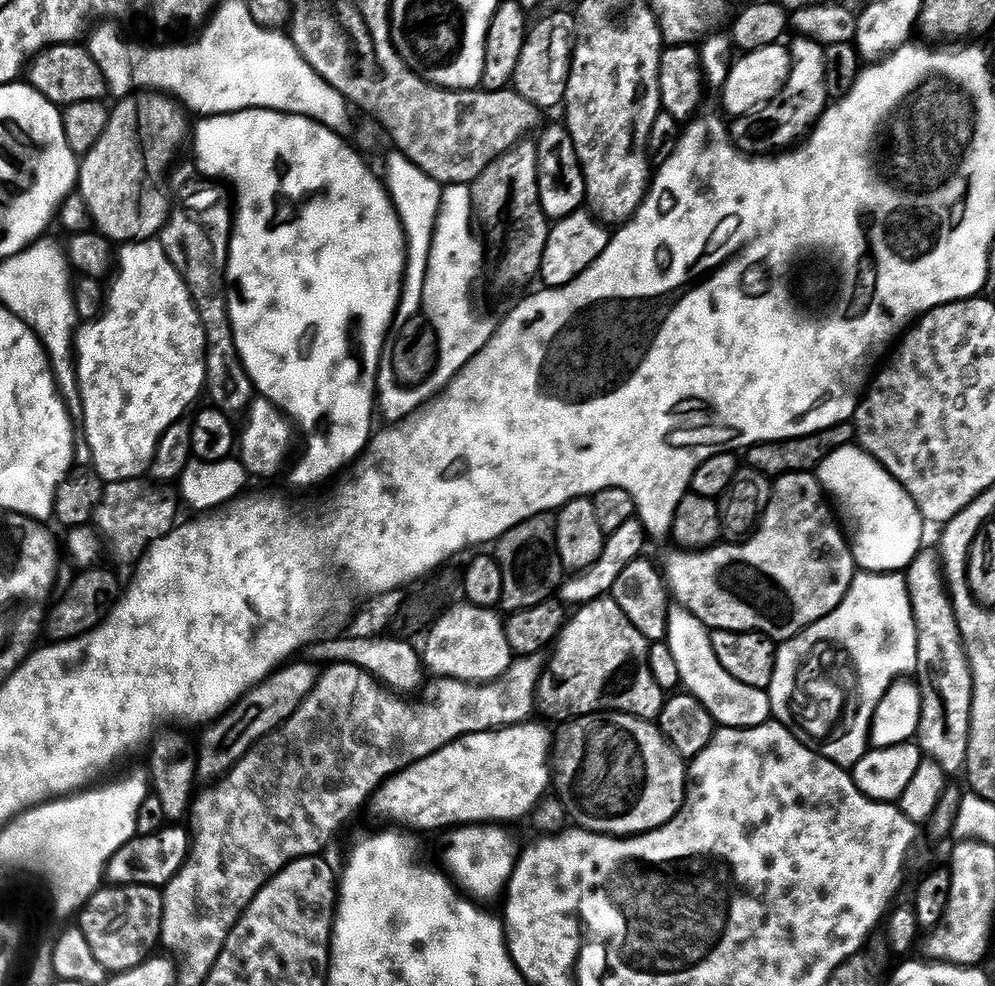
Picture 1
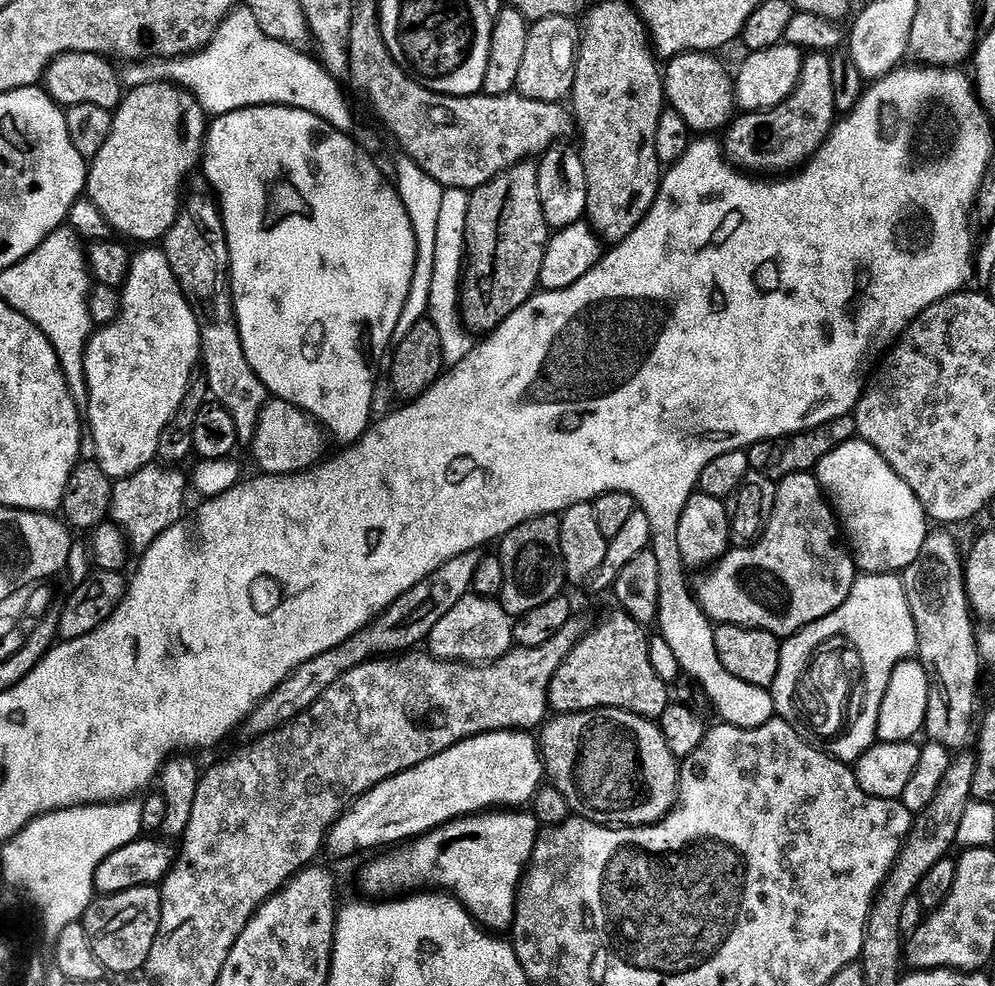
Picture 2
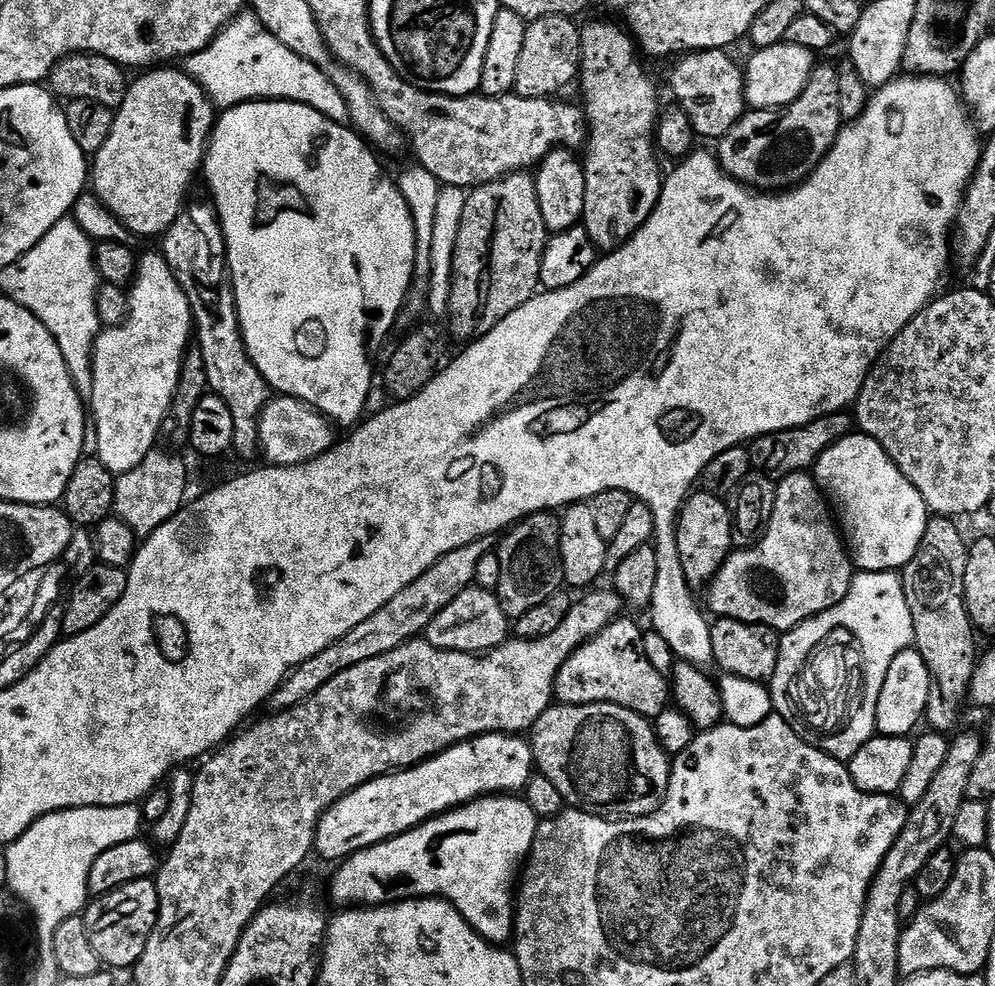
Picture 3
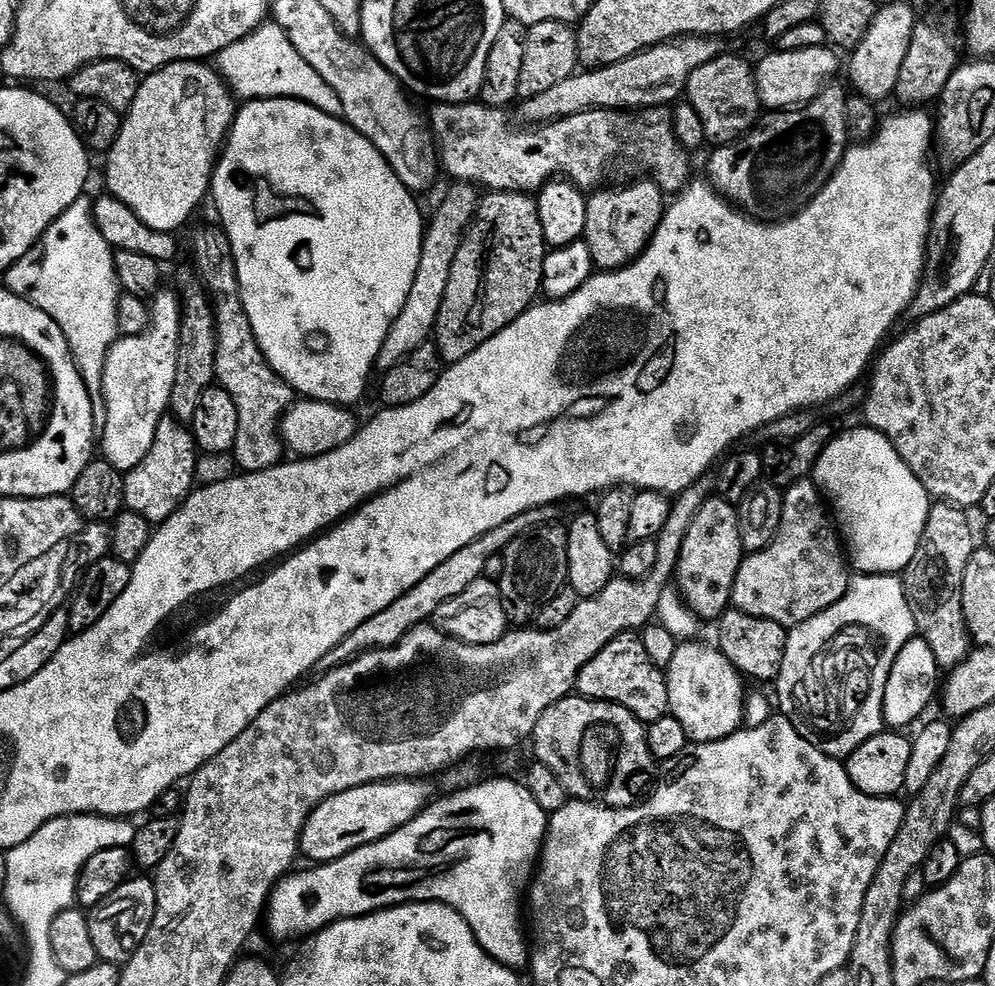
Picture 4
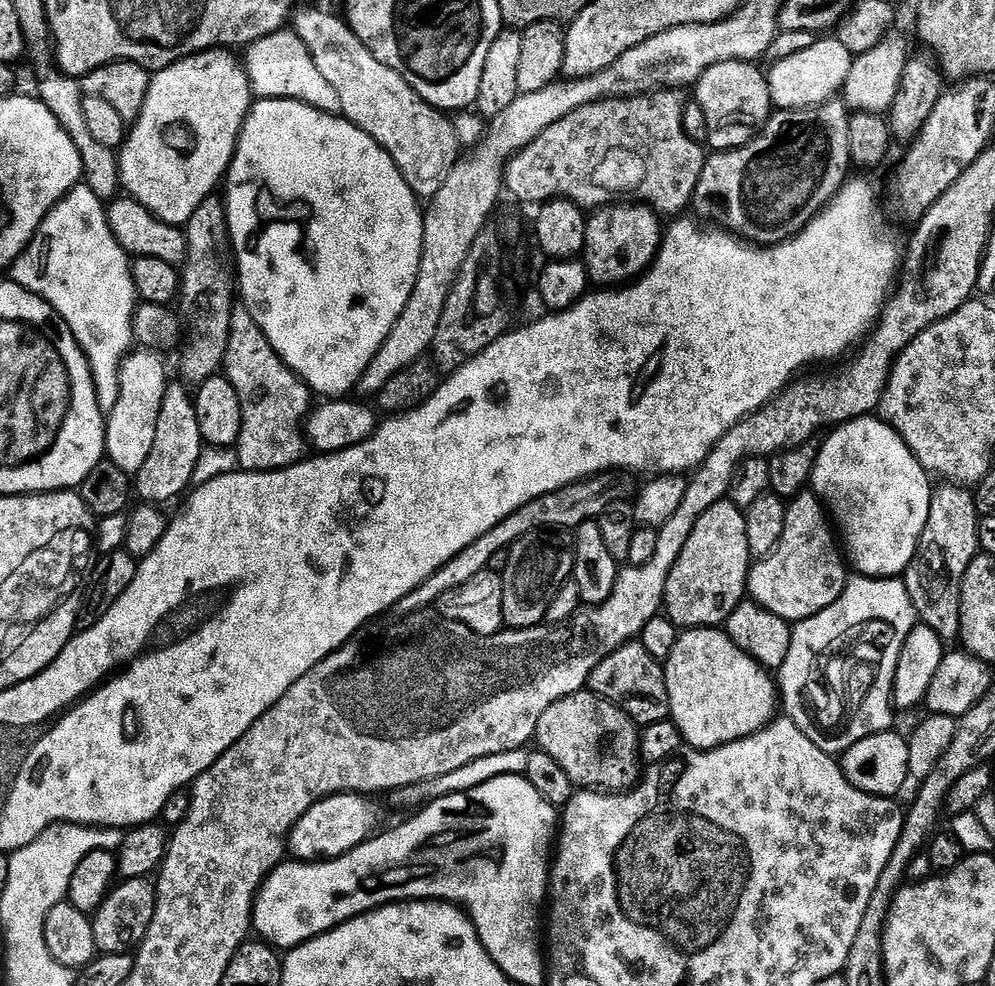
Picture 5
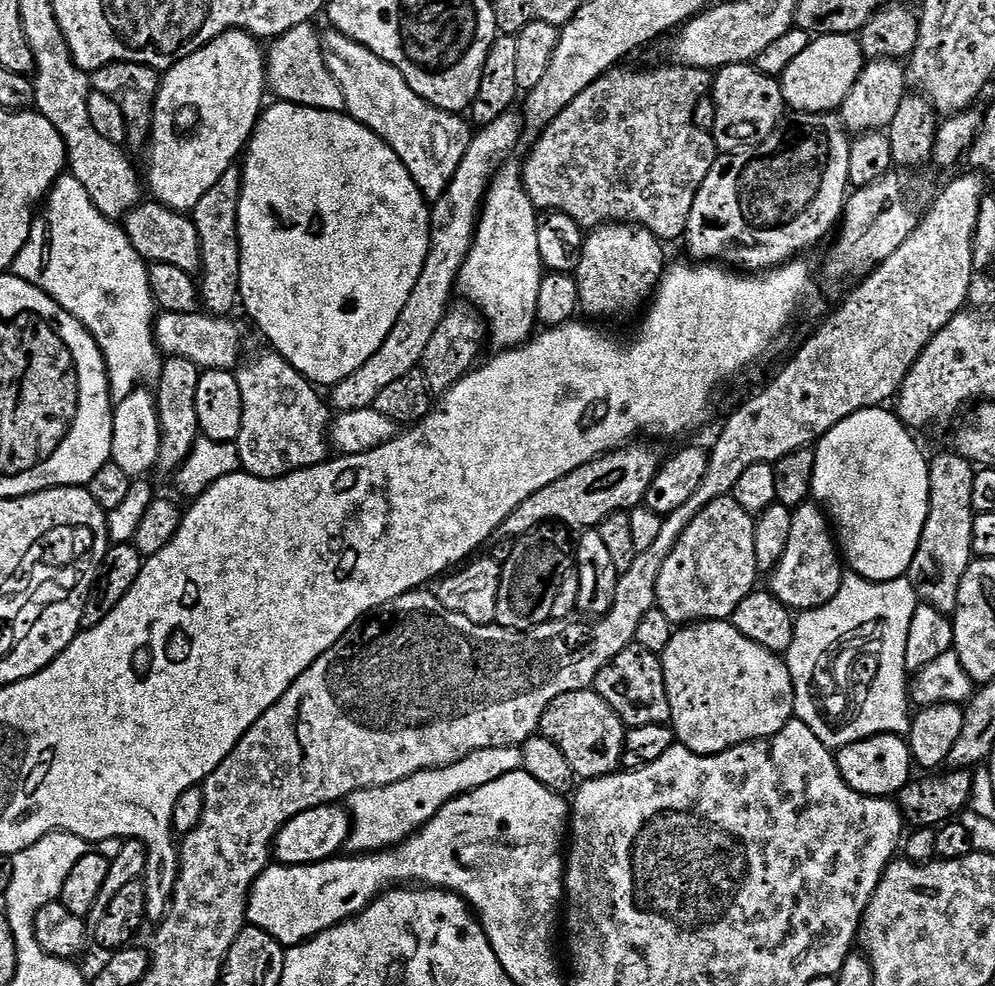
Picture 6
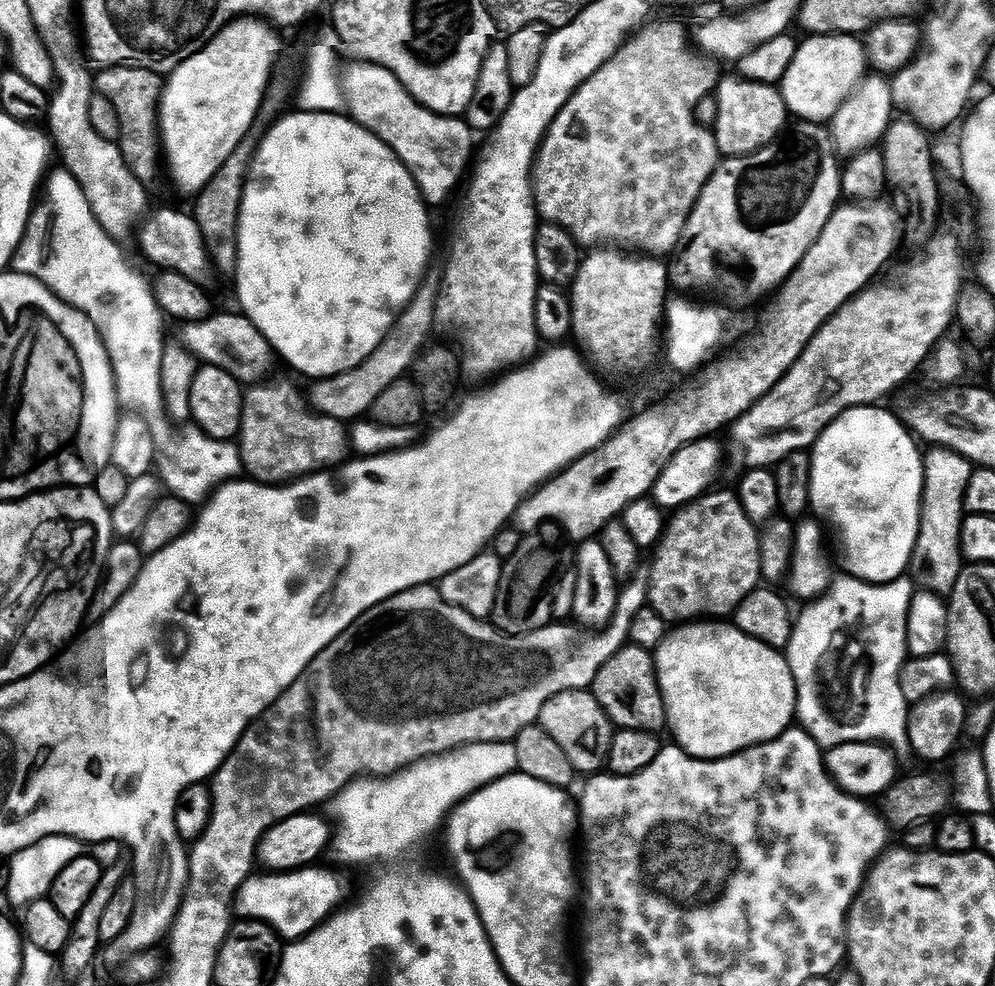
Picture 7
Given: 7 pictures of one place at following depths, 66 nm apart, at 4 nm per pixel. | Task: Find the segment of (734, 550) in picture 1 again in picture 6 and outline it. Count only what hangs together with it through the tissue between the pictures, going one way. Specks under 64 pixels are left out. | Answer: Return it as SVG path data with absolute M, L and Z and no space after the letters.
M819 503L801 504L792 513L790 538L786 542L786 550L780 555L780 561L775 568L771 569L770 591L778 602L782 602L797 613L820 608L826 602L830 602L830 598L834 598L834 594L840 589L842 579L840 564L842 568L842 556L838 551L829 517L822 511Z

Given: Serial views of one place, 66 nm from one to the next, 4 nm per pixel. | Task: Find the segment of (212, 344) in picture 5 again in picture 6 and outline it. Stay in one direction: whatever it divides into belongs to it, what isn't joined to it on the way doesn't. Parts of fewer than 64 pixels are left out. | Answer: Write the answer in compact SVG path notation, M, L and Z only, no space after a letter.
M239 167L228 168L194 206L190 219L197 228L200 243L200 264L198 267L198 289L200 304L205 313L227 317L238 308L240 300L240 191L244 181Z

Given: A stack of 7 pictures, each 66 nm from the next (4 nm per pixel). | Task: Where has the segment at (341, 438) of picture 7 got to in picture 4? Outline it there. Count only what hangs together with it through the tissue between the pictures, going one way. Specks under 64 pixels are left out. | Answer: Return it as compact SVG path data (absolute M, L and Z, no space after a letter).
M215 227L193 234L192 260L216 314L216 384L226 389L230 398L234 398L234 406L238 406L235 467L241 473L261 472L285 459L286 447L280 436L280 421L293 405L294 393L292 387L268 365L254 338L250 318L246 318L246 306L240 297L232 247L223 227Z

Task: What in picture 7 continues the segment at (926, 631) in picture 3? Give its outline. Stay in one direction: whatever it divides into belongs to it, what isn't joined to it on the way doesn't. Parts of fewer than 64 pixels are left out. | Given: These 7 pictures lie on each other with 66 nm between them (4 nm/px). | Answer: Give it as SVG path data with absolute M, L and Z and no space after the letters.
M958 452L956 460L960 460L960 468L956 468L956 472L952 472L952 468L948 468L948 472L940 472L940 476L944 476L944 480L940 480L940 488L944 488L944 492L932 492L932 484L924 484L928 504L923 501L920 504L920 533L910 565L915 583L921 589L937 594L951 593L952 587L958 582L961 568L966 564L966 559L960 553L960 535L964 532L966 509L960 492L952 492L952 484L956 484L956 480L964 480L964 485L968 488L974 464Z

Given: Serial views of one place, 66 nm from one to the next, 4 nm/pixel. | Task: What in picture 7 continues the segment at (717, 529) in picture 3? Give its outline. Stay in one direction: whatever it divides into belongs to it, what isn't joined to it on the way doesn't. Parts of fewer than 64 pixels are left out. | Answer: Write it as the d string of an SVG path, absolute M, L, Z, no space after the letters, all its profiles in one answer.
M717 490L709 491L707 494L700 497L699 500L693 500L691 504L684 505L675 513L676 516L667 521L666 531L660 537L660 543L655 549L656 561L652 564L652 577L647 577L646 583L648 586L648 604L657 612L669 625L676 626L681 622L699 621L701 618L728 618L736 611L736 607L740 605L752 591L761 587L760 568L762 569L762 536L758 531L758 526L749 518L748 512L744 508L744 503L741 502L739 495L735 491L732 492L716 492Z

